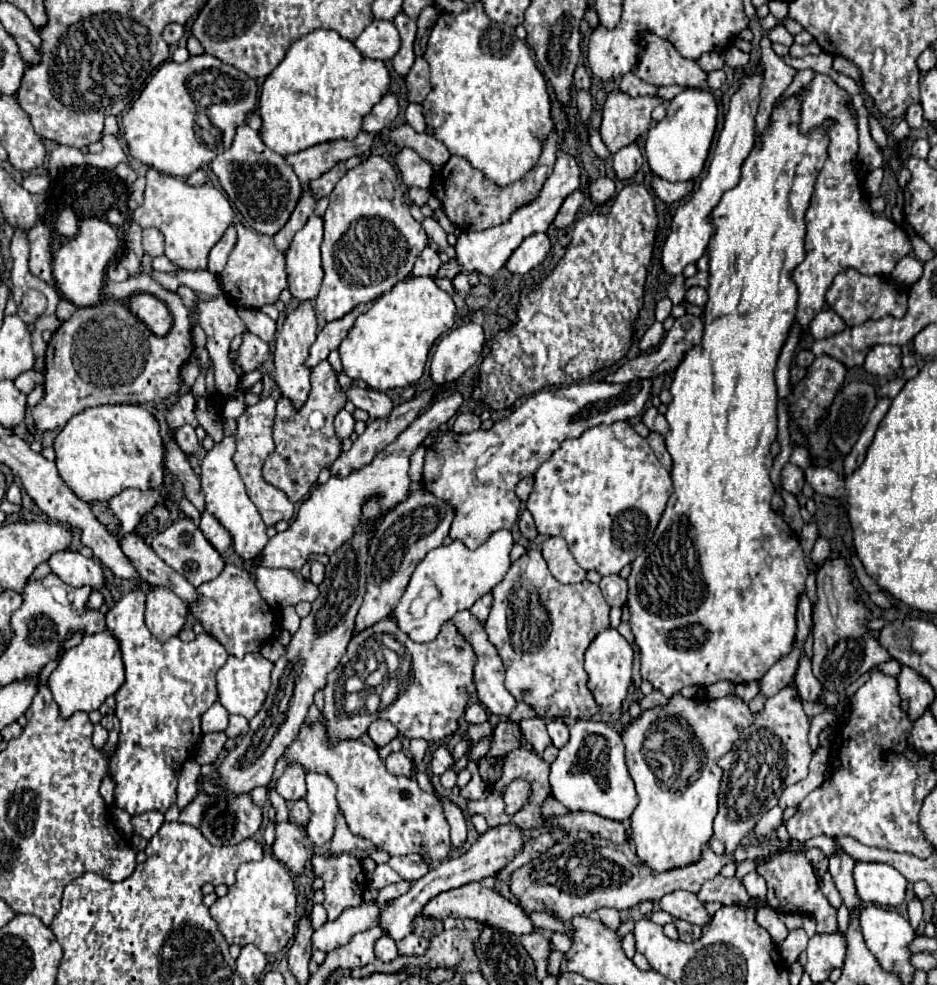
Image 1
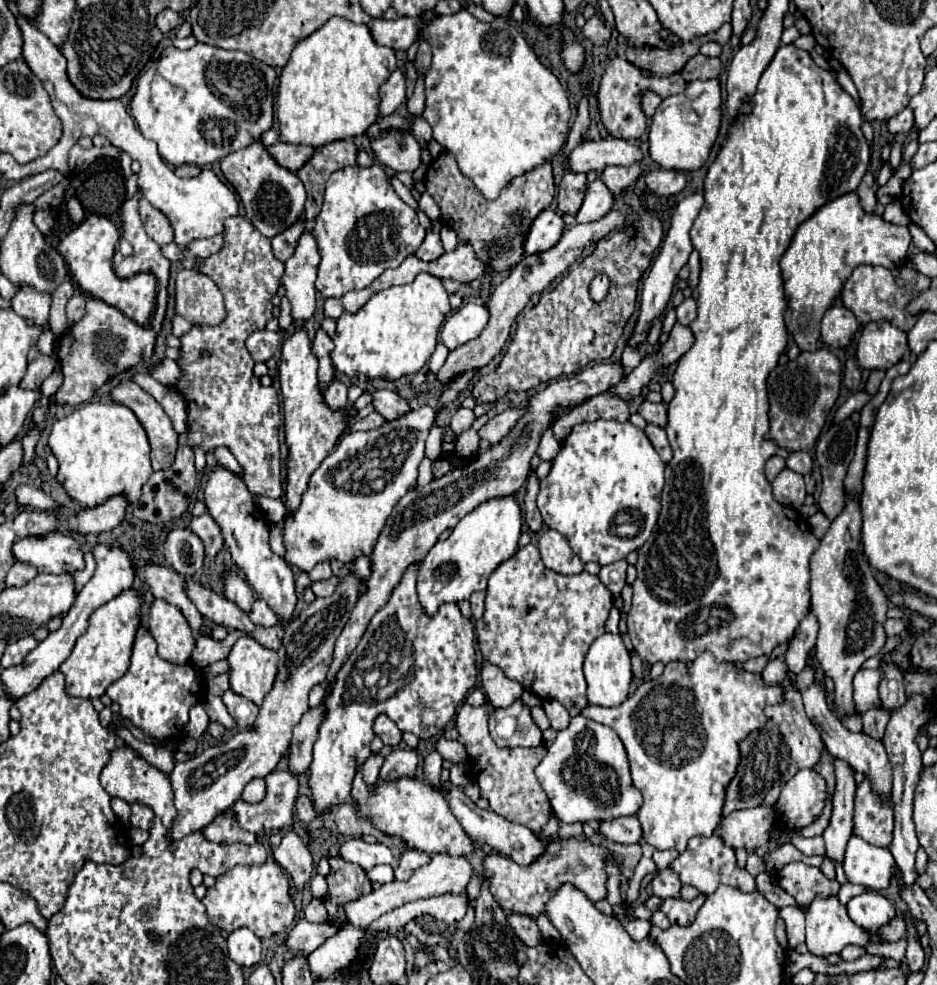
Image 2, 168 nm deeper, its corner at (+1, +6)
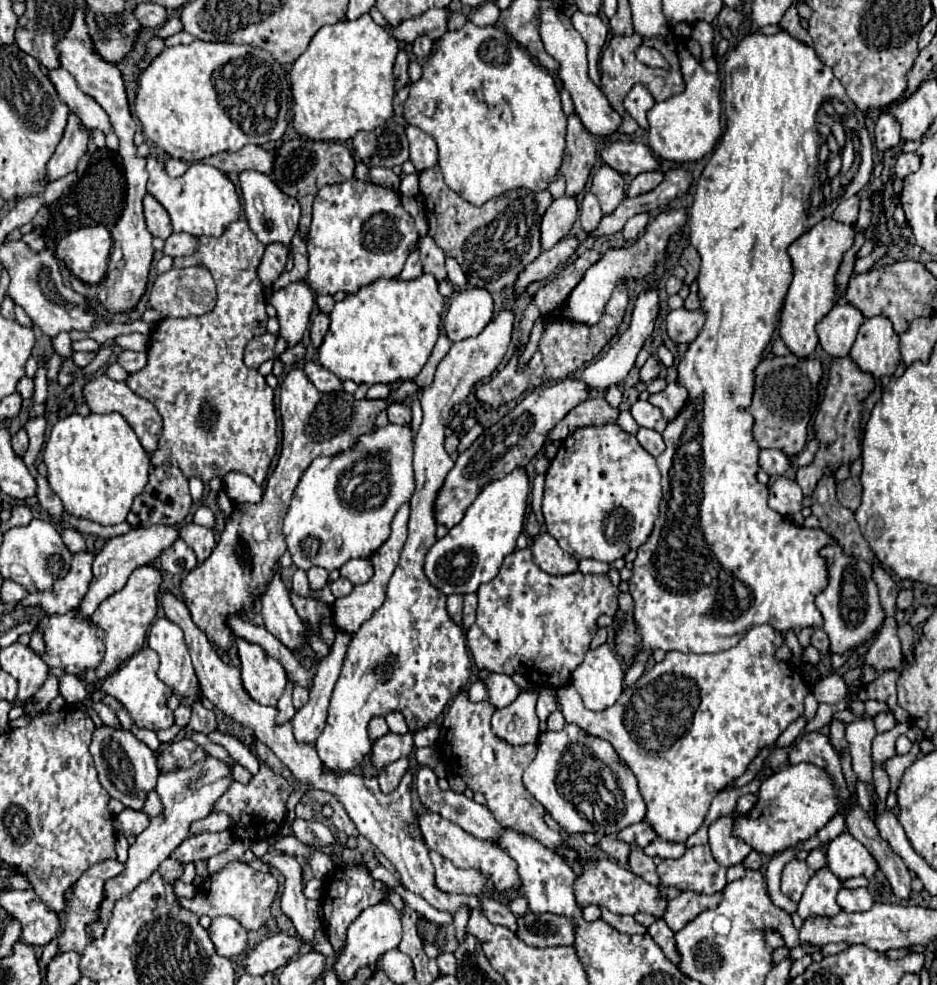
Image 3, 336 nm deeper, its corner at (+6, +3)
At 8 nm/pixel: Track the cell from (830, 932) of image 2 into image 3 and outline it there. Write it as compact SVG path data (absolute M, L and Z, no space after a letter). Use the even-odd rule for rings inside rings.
M820 869L810 879L802 901L798 903L798 915L802 921L808 917L834 917L840 913L840 907L836 903L836 895L840 891L840 879L830 873L830 869Z

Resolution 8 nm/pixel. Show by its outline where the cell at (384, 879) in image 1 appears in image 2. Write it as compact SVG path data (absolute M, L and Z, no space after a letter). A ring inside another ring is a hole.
M375 866L373 870L369 870L369 880L371 882L393 882L395 876L393 876L393 868L391 866Z

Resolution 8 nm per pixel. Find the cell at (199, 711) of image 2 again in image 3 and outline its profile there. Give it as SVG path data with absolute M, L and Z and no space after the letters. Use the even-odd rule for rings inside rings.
M180 705L180 707L174 711L176 725L184 729L184 727L190 723L190 715L192 715L192 709L190 709L190 705Z

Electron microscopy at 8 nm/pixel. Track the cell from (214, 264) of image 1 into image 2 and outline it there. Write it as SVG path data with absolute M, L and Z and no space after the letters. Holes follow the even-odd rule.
M213 236L213 238L203 238L203 240L195 240L195 242L189 242L185 248L181 248L183 256L185 258L207 258L211 254L215 254L219 248L223 246L223 236Z

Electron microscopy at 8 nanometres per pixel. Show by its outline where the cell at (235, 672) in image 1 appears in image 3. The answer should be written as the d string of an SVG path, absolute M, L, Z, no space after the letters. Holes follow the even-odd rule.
M236 639L238 657L240 657L240 675L244 691L260 705L276 705L284 685L286 673L284 667L268 657L258 645L244 639Z

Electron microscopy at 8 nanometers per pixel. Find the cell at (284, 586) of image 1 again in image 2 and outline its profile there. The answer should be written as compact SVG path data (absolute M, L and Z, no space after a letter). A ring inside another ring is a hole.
M331 576L329 580L313 582L313 584L311 584L311 588L313 588L313 592L315 592L317 596L331 596L331 594L335 592L335 588L339 586L339 582L341 582L341 578L337 578L337 576Z

